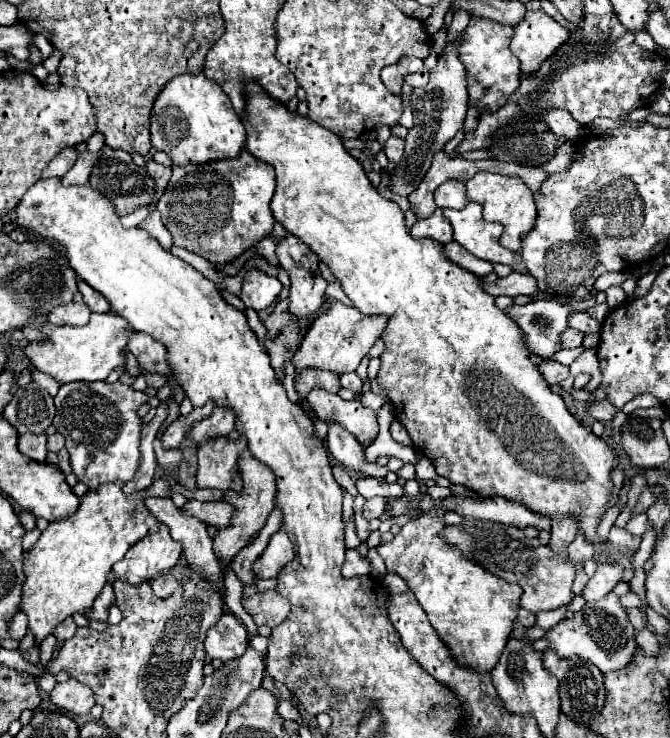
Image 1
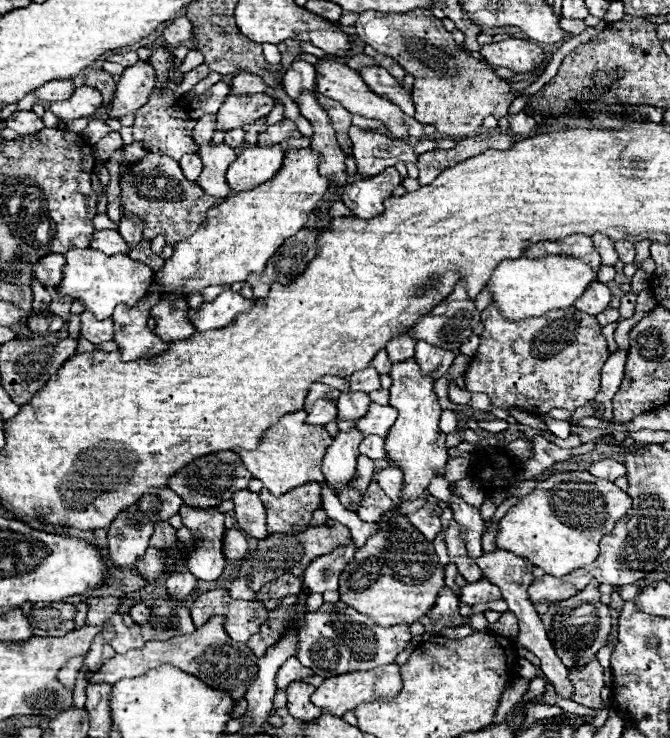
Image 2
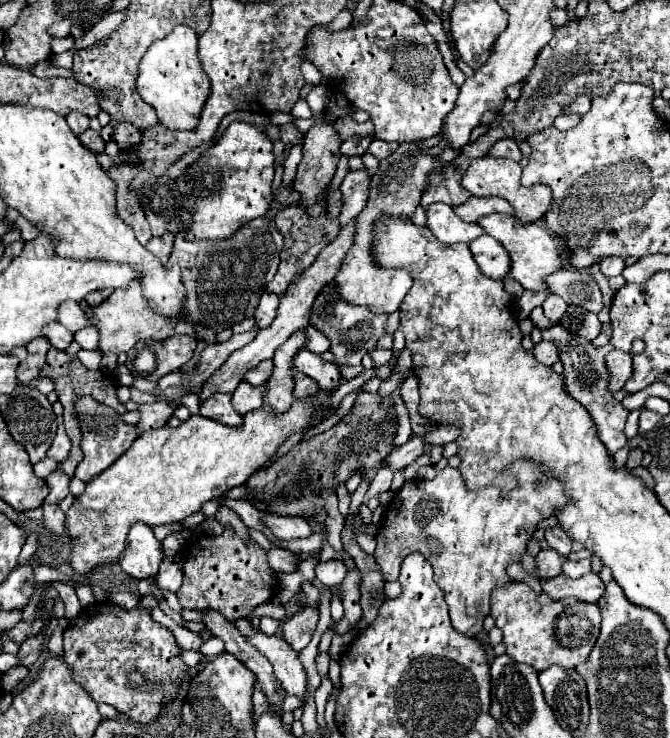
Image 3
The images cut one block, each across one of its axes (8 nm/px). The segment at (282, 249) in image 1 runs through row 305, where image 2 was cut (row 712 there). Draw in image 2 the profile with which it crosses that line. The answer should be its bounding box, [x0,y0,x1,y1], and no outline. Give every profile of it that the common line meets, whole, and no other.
[286,682,322,722]

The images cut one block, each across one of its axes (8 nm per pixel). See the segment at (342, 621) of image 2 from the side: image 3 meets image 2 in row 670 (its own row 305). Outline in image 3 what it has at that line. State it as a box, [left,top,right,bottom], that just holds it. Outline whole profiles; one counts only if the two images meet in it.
[310,284,386,366]

